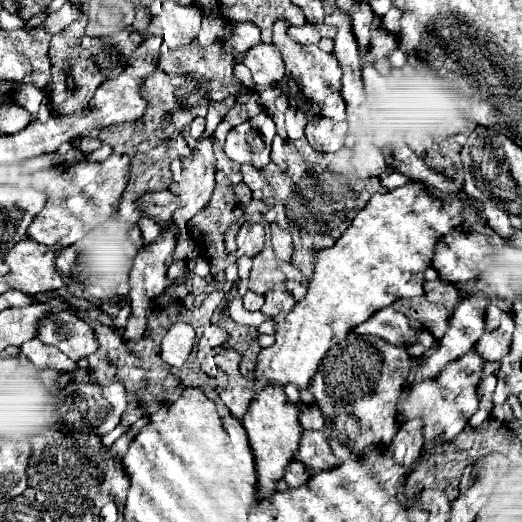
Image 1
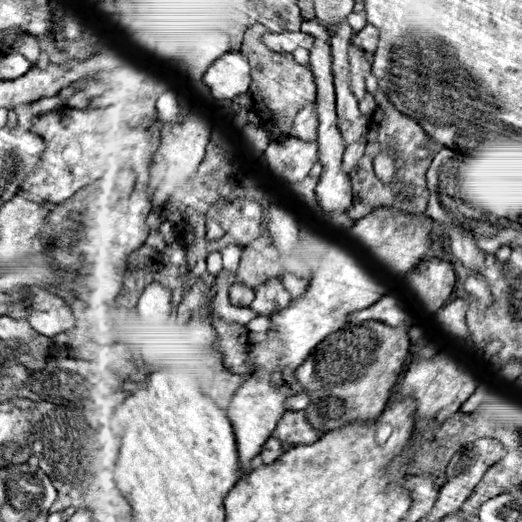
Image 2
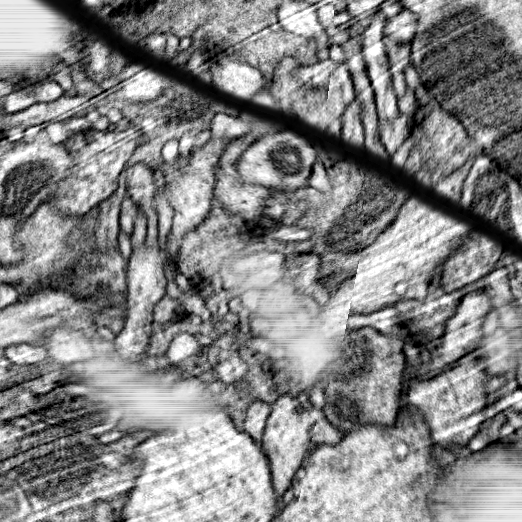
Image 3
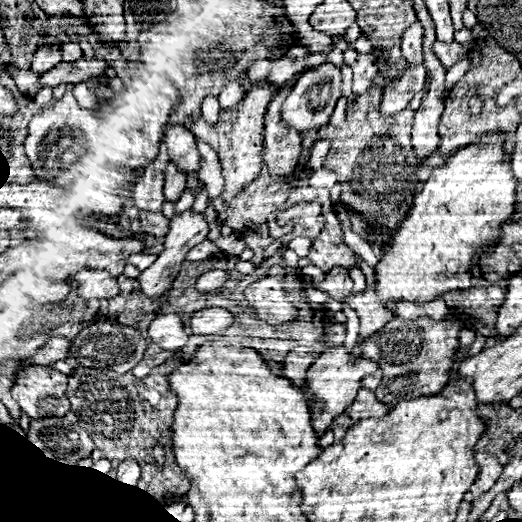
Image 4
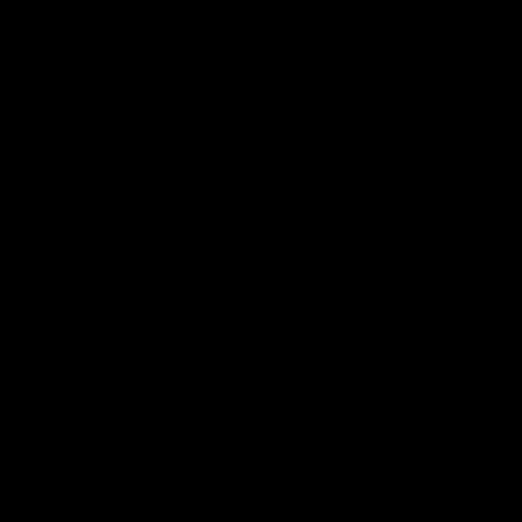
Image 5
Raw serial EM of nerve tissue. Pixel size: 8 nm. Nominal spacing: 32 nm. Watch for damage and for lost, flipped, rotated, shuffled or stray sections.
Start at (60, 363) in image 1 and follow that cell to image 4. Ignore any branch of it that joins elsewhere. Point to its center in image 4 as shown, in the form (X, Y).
(45, 292)

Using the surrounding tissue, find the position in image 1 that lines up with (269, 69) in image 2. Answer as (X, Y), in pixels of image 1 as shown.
(298, 59)

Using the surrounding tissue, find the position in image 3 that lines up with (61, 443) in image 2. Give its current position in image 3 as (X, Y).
(44, 460)

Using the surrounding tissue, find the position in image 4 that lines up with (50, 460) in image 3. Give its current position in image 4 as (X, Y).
(99, 401)

